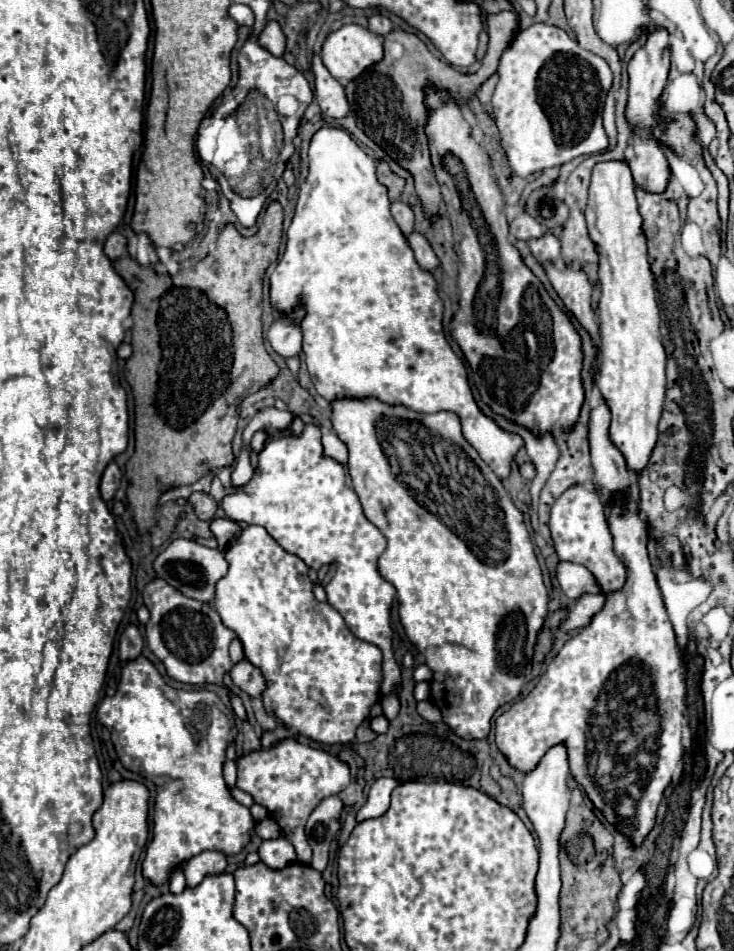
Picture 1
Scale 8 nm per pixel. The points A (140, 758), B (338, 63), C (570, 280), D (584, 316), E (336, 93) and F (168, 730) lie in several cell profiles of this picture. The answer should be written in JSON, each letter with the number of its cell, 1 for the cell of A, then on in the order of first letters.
{"A":1,"B":2,"C":3,"D":3,"E":4,"F":1}

